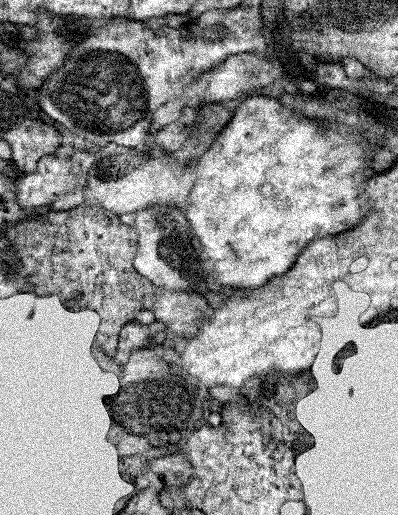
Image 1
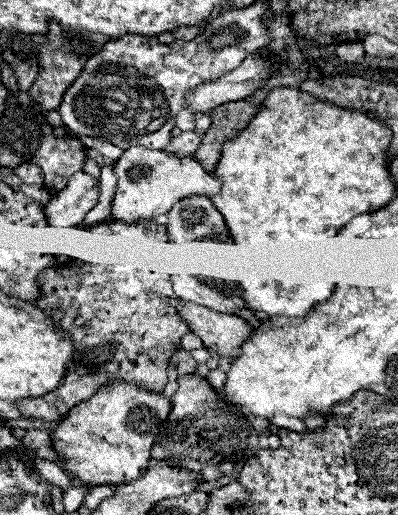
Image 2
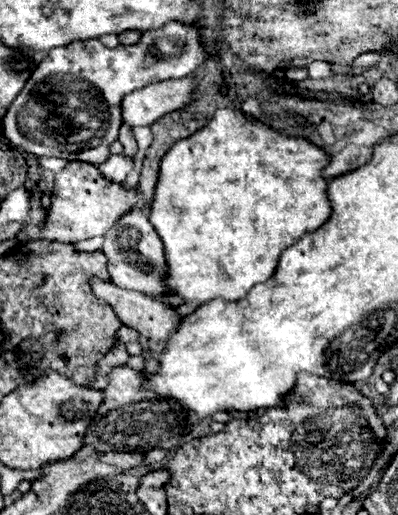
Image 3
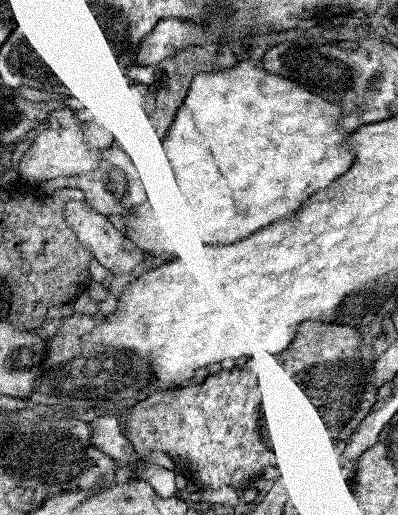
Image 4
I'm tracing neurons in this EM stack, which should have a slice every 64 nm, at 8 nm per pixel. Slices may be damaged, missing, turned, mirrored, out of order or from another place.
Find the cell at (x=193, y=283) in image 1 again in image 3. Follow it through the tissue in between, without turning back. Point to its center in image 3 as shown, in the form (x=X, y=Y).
(x=137, y=261)

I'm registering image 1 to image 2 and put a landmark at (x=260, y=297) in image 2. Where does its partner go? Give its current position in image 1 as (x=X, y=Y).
(x=218, y=271)

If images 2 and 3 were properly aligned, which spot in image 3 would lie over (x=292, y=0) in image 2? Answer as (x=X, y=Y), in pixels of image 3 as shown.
(x=240, y=18)

